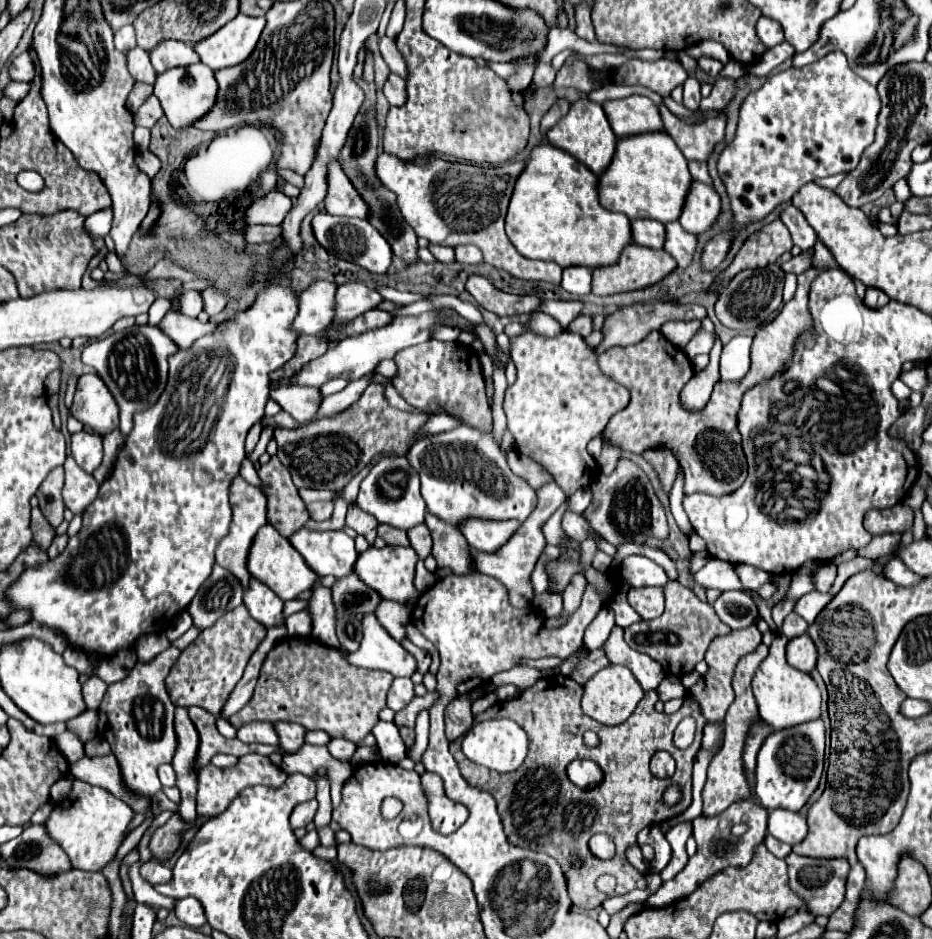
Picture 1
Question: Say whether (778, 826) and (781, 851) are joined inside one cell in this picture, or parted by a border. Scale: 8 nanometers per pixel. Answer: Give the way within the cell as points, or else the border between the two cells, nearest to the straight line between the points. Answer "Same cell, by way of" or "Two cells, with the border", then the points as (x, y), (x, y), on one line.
Two cells, with the border (768, 834), (778, 839), (778, 841), (782, 841), (782, 843), (787, 843), (788, 845), (791, 845), (793, 848)

